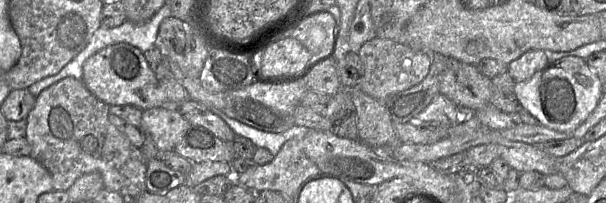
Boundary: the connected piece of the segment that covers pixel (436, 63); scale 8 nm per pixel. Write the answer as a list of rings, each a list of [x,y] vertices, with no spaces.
[[[431,53],[432,63],[427,76],[417,85],[389,95],[384,104],[394,123],[414,119],[439,93],[443,72],[449,67],[449,58],[440,53]]]

